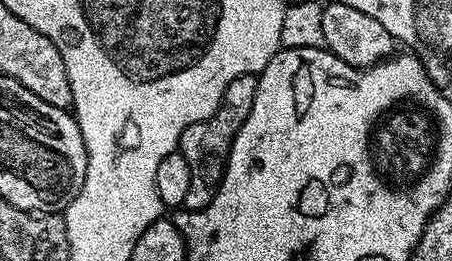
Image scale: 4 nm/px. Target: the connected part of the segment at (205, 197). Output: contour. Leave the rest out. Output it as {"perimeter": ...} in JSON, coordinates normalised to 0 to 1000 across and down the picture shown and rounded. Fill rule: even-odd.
{"perimeter":[[[566,284],[520,291],[520,307],[511,307],[511,322],[502,322],[498,372],[491,375],[482,421],[458,460],[440,460],[416,483],[405,506],[396,548],[396,582],[423,644],[423,709],[414,716],[407,801],[447,805],[458,782],[467,782],[489,701],[489,682],[498,667],[498,621],[507,605],[511,552],[520,536],[529,490],[538,490],[538,460],[546,460],[546,444],[555,429],[555,398],[564,383],[569,349],[569,303],[571,287]]]}

